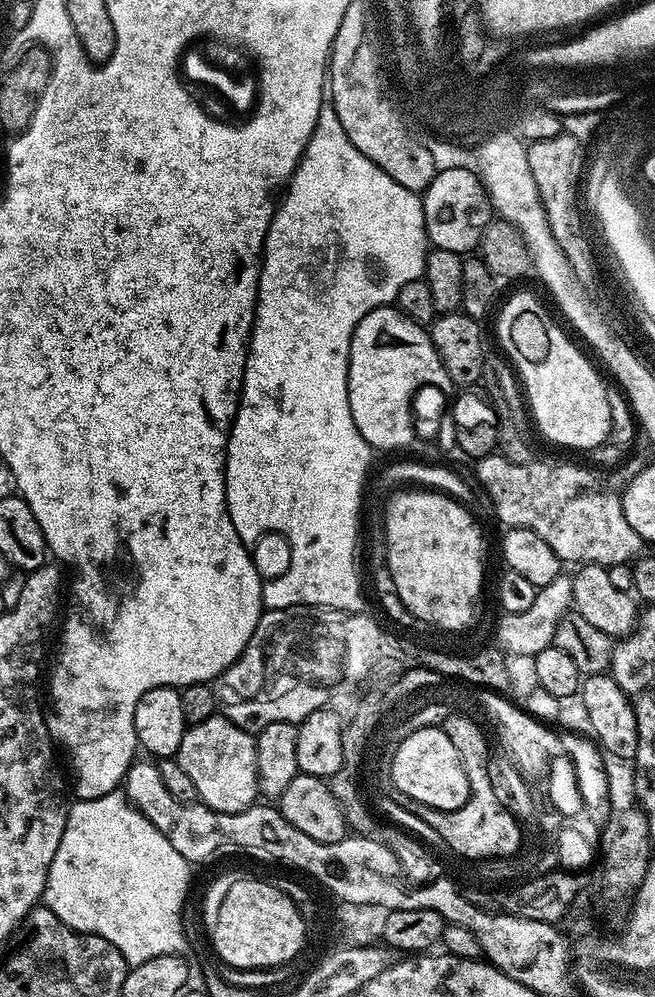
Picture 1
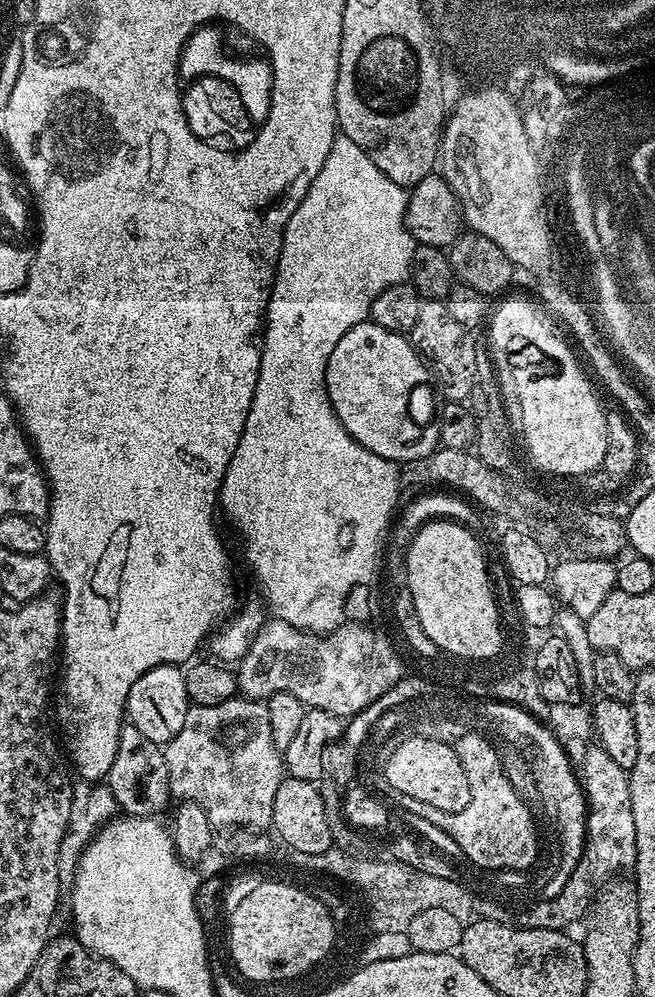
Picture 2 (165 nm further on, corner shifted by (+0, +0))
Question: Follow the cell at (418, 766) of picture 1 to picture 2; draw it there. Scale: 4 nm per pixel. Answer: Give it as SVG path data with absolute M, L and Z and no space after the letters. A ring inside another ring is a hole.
M422 736L397 743L389 754L385 776L394 790L408 794L418 802L426 802L426 806L438 806L438 810L443 812L457 812L470 802L470 782L466 782L466 770L462 770L455 747L446 741Z

